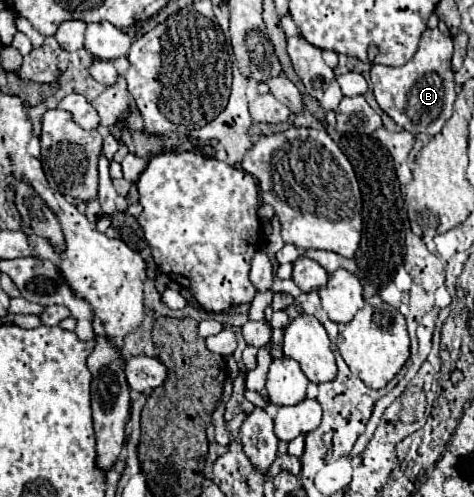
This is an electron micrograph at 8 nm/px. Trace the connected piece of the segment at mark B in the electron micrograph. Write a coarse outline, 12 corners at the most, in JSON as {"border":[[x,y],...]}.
{"border":[[421,35],[403,67],[371,67],[379,107],[413,135],[451,117],[453,41]]}

